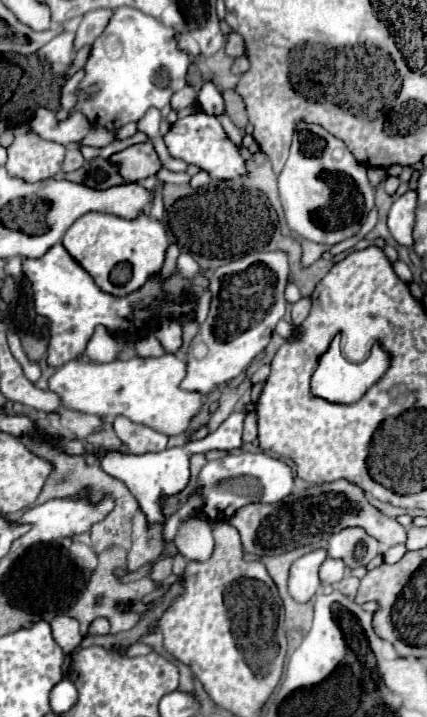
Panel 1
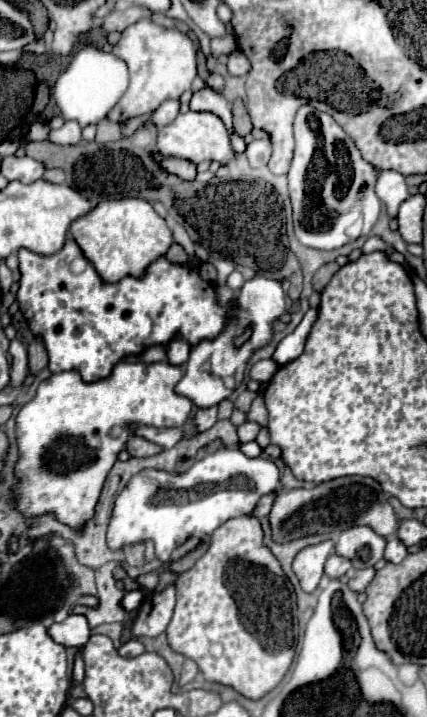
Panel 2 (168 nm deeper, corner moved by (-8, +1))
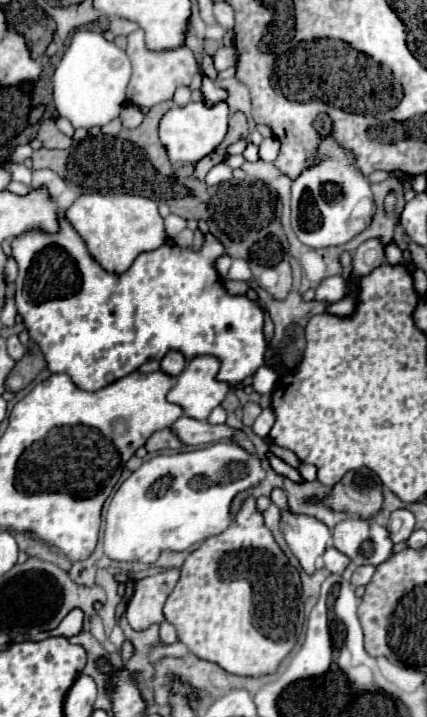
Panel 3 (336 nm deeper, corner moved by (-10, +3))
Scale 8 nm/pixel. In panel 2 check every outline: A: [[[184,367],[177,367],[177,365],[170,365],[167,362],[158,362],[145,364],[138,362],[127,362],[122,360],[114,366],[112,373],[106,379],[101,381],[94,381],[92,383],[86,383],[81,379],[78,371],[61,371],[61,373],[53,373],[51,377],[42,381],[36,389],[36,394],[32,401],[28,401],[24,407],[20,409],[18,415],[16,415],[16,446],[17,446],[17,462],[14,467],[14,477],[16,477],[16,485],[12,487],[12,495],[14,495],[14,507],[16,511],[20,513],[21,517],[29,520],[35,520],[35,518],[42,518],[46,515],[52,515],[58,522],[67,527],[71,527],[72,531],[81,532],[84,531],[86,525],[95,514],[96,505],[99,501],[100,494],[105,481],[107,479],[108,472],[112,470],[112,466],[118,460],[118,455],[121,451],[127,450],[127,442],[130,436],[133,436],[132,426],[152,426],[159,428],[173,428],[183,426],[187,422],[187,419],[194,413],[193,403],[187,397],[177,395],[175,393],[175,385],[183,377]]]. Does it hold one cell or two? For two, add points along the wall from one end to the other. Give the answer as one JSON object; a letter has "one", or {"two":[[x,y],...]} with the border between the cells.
{"A":"one"}

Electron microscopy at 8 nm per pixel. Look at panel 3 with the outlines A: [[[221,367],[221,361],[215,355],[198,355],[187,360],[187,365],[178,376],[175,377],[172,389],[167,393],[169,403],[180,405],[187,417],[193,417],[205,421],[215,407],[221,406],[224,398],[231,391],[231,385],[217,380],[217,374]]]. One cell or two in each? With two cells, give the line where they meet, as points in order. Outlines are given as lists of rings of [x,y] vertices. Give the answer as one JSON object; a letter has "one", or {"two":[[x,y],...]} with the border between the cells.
{"A":"one"}

